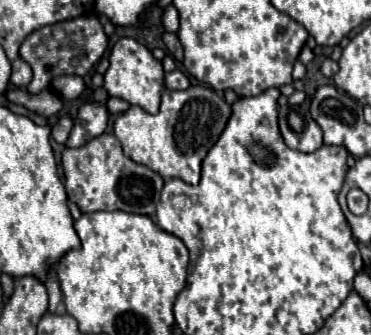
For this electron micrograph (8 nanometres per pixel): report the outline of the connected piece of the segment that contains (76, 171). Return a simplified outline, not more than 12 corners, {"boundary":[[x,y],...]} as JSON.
{"boundary":[[114,134],[64,148],[82,212],[156,212],[162,178]]}

